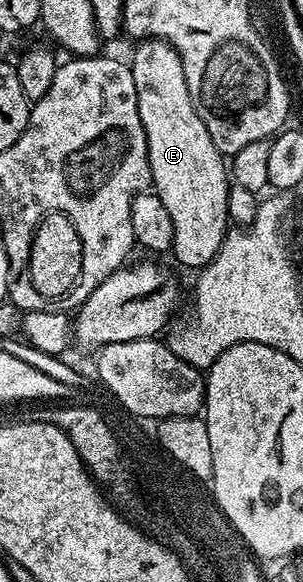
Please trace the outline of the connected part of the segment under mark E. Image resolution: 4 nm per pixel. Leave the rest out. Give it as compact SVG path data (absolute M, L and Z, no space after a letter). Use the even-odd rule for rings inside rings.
M160 38L141 40L136 46L131 69L139 104L139 120L143 120L143 132L147 136L149 167L153 177L151 186L159 200L163 200L167 213L171 215L171 225L175 227L172 257L177 257L183 265L190 266L193 272L197 272L219 252L225 235L231 229L231 174L227 169L226 159L211 140L211 132L207 132L203 120L199 120L199 112L195 112L195 104L191 104L191 92L187 92L187 76L183 76L183 64L173 47Z

